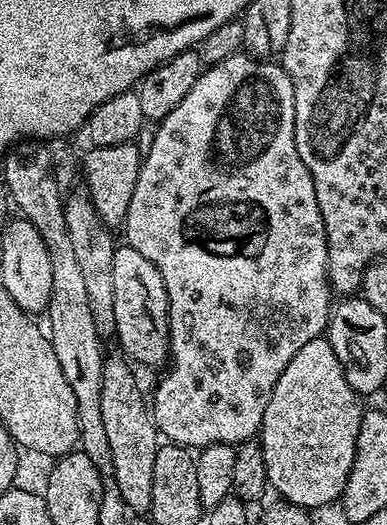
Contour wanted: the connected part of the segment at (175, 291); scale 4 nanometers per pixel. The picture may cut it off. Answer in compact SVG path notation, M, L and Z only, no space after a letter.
M245 51L234 53L215 65L203 68L202 74L192 83L192 91L172 107L164 120L157 122L150 150L145 150L142 166L136 179L136 191L128 203L128 215L124 222L125 244L131 245L144 259L148 259L160 271L170 304L170 355L168 368L162 382L154 389L152 412L159 434L167 442L193 447L201 451L208 445L233 445L235 447L259 436L264 410L276 387L276 379L284 375L284 367L292 363L292 355L312 339L323 336L330 324L332 290L326 276L328 243L324 219L320 215L320 203L316 201L316 187L300 151L294 142L294 116L296 95L294 84L286 70L274 59L251 57Z

